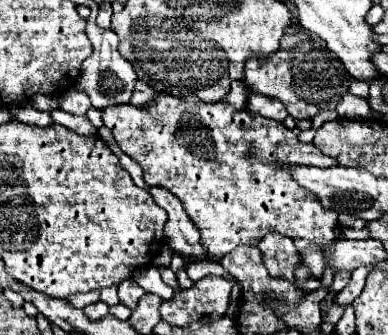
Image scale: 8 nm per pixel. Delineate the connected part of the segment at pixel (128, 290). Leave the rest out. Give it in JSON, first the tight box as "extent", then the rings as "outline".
{"extent":[118,277,144,311],"outline":[[[132,277],[128,281],[124,281],[124,285],[118,285],[118,297],[130,311],[134,311],[134,307],[138,305],[142,295],[144,295],[144,289],[140,289],[140,285],[136,285],[136,281],[132,281]]]}

